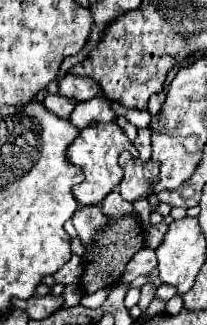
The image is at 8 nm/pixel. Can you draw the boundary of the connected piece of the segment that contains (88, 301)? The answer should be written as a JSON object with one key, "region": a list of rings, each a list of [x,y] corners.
{"region":[[[98,289],[96,293],[92,293],[92,295],[84,295],[82,297],[82,305],[84,307],[90,307],[90,309],[96,309],[96,307],[100,307],[104,301],[106,301],[106,297],[108,297],[108,293],[110,293],[110,289]]]}

